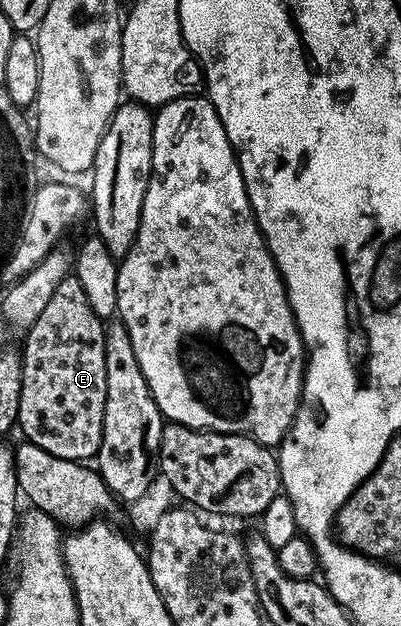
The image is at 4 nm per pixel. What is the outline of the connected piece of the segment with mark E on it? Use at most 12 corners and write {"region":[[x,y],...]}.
{"region":[[62,279],[22,346],[18,429],[100,451],[105,322]]}

